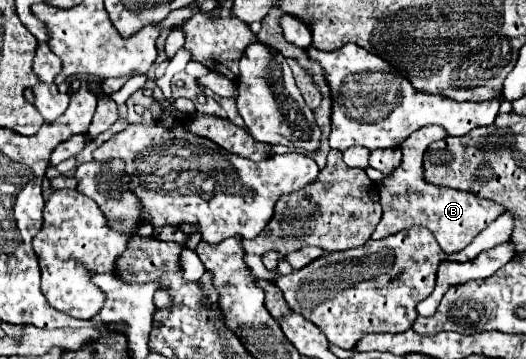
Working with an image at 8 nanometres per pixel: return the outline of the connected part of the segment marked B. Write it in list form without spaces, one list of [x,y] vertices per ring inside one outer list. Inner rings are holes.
[[[437,125],[421,127],[421,131],[415,131],[409,139],[403,143],[403,163],[395,169],[391,177],[385,177],[385,181],[379,185],[381,205],[383,205],[383,217],[379,225],[375,227],[371,239],[385,239],[389,235],[395,235],[397,231],[405,231],[411,225],[427,227],[433,237],[437,239],[439,247],[447,253],[459,253],[465,249],[491,221],[495,221],[499,215],[505,213],[505,209],[499,203],[493,203],[489,199],[481,199],[467,191],[447,189],[431,185],[423,179],[423,153],[425,147],[429,147],[433,141],[445,139],[447,131]]]

